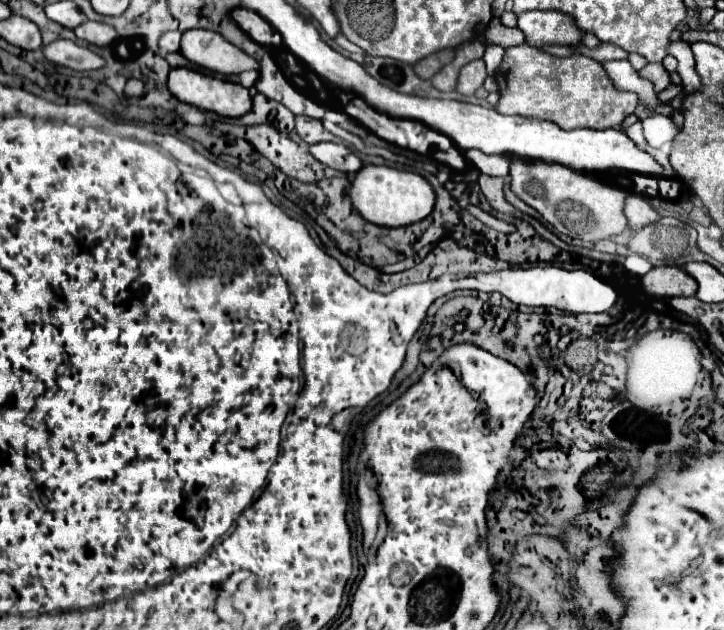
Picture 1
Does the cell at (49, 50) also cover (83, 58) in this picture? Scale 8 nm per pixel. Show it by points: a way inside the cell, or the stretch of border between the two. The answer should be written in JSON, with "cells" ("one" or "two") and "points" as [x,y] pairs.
{"cells":"one","points":[[66,48]]}

